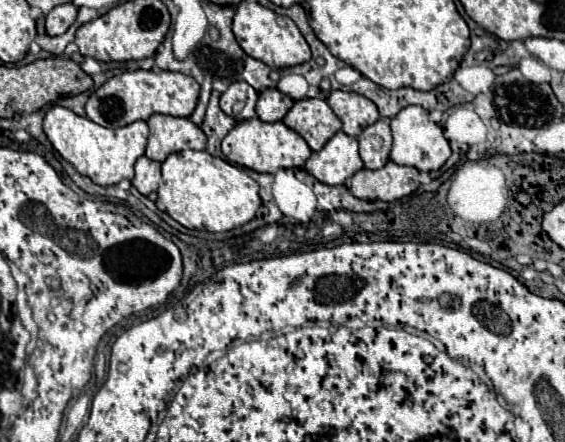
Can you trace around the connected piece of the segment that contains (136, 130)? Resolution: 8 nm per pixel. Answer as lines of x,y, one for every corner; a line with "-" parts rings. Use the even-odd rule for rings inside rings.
51,106
47,110
43,120
43,132
47,134
53,148
67,162
71,162
81,176
91,178
99,186
113,186
119,184
123,178
133,180
133,166
137,158
145,154
149,136
147,122
143,120
137,120
123,128
103,128
63,106

